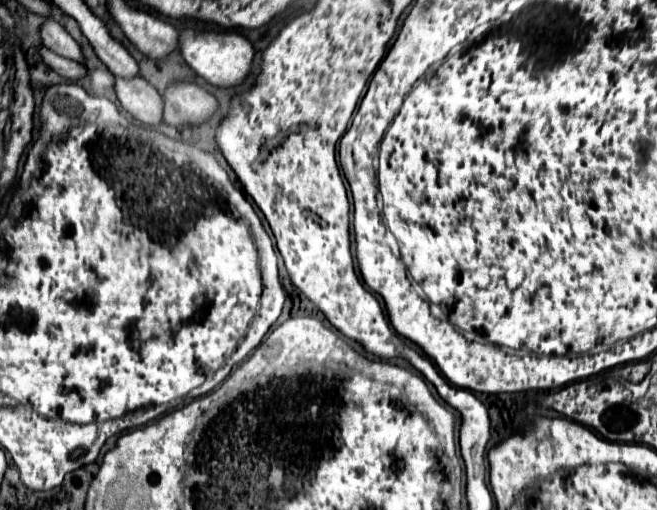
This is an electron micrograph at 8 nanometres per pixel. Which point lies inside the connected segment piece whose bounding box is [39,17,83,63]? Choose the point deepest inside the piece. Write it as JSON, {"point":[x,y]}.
{"point":[53,36]}

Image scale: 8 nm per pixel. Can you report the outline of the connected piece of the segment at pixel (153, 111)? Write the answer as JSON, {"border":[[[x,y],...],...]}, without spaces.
{"border":[[[141,75],[115,77],[115,93],[121,107],[145,125],[161,121],[161,95]]]}

